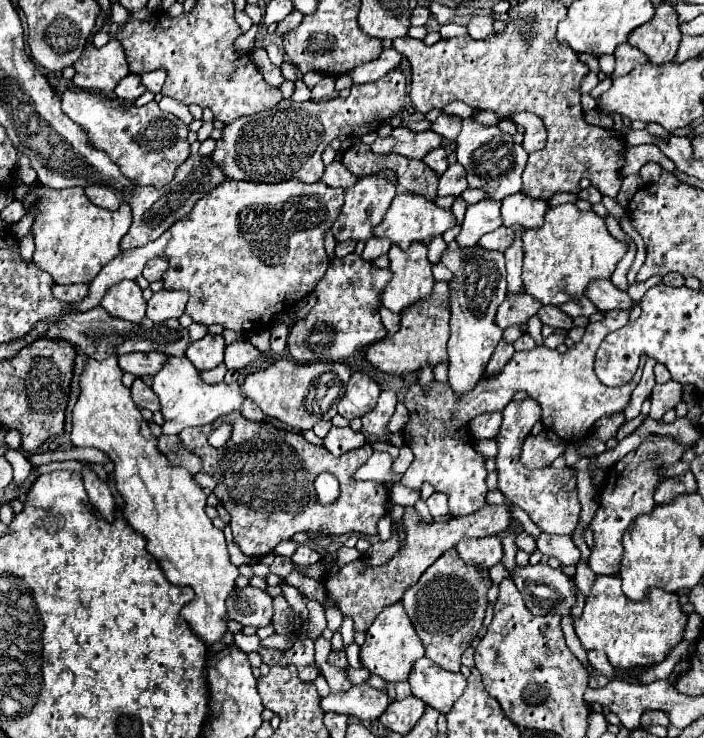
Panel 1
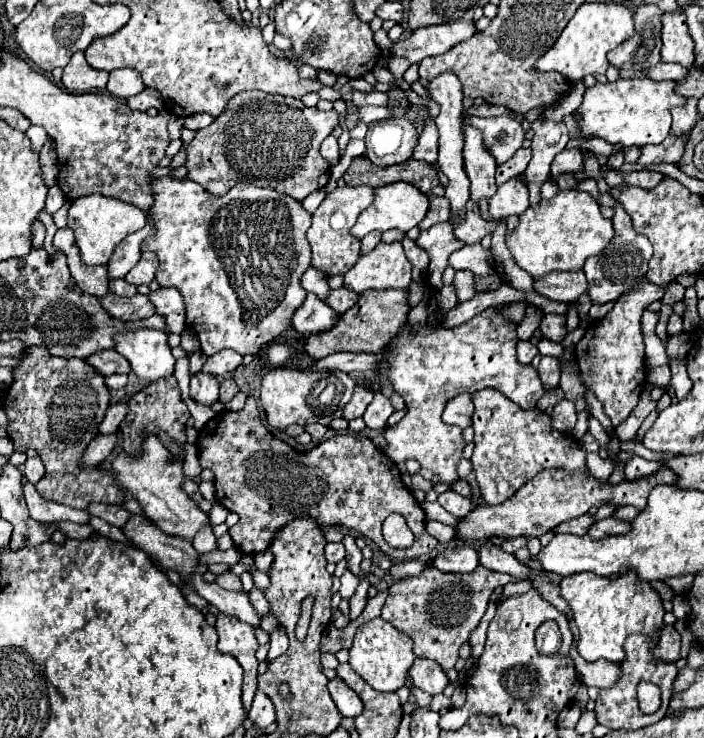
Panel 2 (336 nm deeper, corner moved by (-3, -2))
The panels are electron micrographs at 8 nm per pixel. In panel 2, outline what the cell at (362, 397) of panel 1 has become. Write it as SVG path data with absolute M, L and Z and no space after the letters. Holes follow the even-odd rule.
M356 385L354 395L352 395L350 403L344 407L342 417L344 417L346 421L356 419L356 417L362 417L362 415L364 415L364 411L366 411L366 407L370 405L372 397L374 397L374 393L372 393L372 391L368 391L368 389L366 389L366 387L362 387L362 385Z

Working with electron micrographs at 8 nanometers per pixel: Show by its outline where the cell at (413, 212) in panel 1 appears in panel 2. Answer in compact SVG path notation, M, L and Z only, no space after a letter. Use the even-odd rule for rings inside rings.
M392 183L386 187L374 189L374 203L366 207L360 215L350 233L358 239L362 239L370 231L388 231L388 229L400 229L400 231L410 231L416 227L428 211L428 197L422 195L416 187L410 187L410 183Z

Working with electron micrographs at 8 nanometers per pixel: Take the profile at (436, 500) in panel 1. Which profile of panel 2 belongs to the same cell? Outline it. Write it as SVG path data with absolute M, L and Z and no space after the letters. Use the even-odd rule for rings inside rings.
M456 491L440 493L440 495L438 495L438 503L440 503L450 515L456 515L456 517L466 517L466 515L472 511L470 499L458 495Z

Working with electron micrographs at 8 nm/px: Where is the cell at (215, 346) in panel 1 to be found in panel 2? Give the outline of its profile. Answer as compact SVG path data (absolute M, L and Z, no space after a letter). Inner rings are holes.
M196 373L190 381L190 397L206 407L212 407L214 401L218 401L218 379L214 375Z

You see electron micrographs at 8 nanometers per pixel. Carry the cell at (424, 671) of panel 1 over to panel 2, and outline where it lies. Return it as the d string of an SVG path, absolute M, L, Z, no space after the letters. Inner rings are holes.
M416 659L410 667L410 675L412 675L414 685L430 695L442 693L444 687L448 685L446 673L440 669L438 663L434 663L430 659Z

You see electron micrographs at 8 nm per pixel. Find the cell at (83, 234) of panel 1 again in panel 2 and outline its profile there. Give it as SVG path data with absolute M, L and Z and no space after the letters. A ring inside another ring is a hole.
M88 195L88 197L76 199L76 201L72 201L70 213L68 213L68 227L76 235L80 255L86 265L106 265L110 255L114 253L116 245L130 233L142 229L146 225L146 221L148 221L148 217L142 209L138 209L126 201L104 197L104 195Z

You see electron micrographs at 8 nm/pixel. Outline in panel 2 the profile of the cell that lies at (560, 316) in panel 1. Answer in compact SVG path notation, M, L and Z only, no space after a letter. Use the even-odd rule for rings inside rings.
M544 315L540 323L540 331L546 339L560 343L566 337L566 315Z

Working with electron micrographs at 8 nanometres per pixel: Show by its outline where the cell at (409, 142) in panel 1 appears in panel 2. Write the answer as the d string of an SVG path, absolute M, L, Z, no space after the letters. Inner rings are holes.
M384 119L368 125L366 133L366 157L374 165L396 165L412 157L418 143L416 129L406 119Z

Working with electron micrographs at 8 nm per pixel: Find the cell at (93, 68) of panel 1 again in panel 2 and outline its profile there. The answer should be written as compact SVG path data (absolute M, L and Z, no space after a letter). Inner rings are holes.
M78 51L72 55L68 65L64 67L62 83L66 89L70 89L74 93L86 93L90 89L104 89L108 83L108 73L92 69L86 63L84 53Z

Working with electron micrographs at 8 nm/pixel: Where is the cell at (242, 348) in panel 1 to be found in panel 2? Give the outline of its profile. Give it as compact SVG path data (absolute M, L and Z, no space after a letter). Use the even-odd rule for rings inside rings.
M224 349L224 351L208 357L206 363L202 365L202 371L220 377L220 375L226 375L226 373L234 371L240 363L242 363L242 357L238 353L234 353L230 349Z

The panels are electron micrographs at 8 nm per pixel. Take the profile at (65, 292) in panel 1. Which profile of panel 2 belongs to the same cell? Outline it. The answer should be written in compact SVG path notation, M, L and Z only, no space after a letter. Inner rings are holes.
M108 293L100 299L102 307L120 321L140 321L148 319L156 313L154 305L146 295L134 295L134 297L118 297L114 293Z

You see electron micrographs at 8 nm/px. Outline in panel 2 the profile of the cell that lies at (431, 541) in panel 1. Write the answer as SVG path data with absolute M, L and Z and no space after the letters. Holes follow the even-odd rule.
M662 467L662 471L656 471L654 475L648 475L646 479L624 479L618 485L610 485L608 481L598 481L590 475L590 471L576 471L566 473L560 469L546 469L538 473L534 479L530 479L526 485L522 485L510 499L506 499L502 505L478 505L458 527L458 539L462 541L488 541L490 537L540 537L542 533L554 529L556 525L570 521L574 517L580 517L588 513L590 507L600 505L612 505L614 509L622 505L634 505L636 509L646 507L646 499L650 491L656 485L672 485L676 481L674 471L668 467Z

